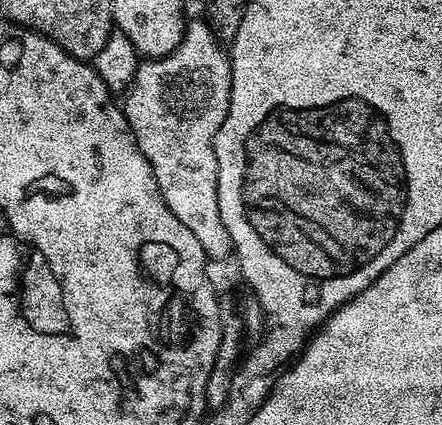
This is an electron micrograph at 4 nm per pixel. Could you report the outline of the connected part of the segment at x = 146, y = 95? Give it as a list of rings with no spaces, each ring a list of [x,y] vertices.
[[[202,20],[202,22],[189,21],[185,25],[184,38],[178,44],[178,48],[174,48],[174,52],[170,52],[165,58],[150,58],[141,61],[137,65],[136,75],[131,86],[128,87],[122,98],[122,109],[128,121],[128,126],[132,130],[132,135],[138,144],[138,148],[146,156],[146,160],[158,180],[158,188],[162,192],[162,196],[166,200],[170,212],[174,212],[174,216],[178,216],[178,220],[182,220],[182,224],[186,224],[186,228],[190,228],[190,233],[198,239],[198,244],[202,244],[202,252],[205,259],[208,260],[212,260],[212,258],[224,258],[227,254],[229,257],[234,250],[232,241],[230,240],[230,232],[226,232],[226,224],[222,224],[222,212],[218,208],[218,160],[216,159],[216,133],[218,132],[218,128],[222,128],[222,120],[226,120],[226,112],[228,111],[231,95],[232,64],[229,55],[226,53],[222,42],[216,37],[215,32],[209,26],[209,23]]]

